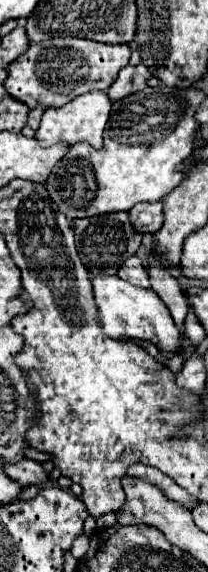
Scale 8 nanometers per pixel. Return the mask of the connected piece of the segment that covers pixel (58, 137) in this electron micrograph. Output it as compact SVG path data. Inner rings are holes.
M89 91L87 95L79 95L75 101L69 101L63 107L49 107L43 113L41 127L35 133L35 137L41 147L49 147L61 141L69 145L75 145L79 141L89 141L95 149L99 149L103 147L103 131L109 121L109 113L111 113L109 95L103 91Z

